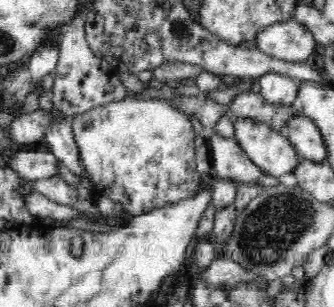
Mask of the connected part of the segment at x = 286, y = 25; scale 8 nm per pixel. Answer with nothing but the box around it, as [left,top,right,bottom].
[255,19,318,63]

